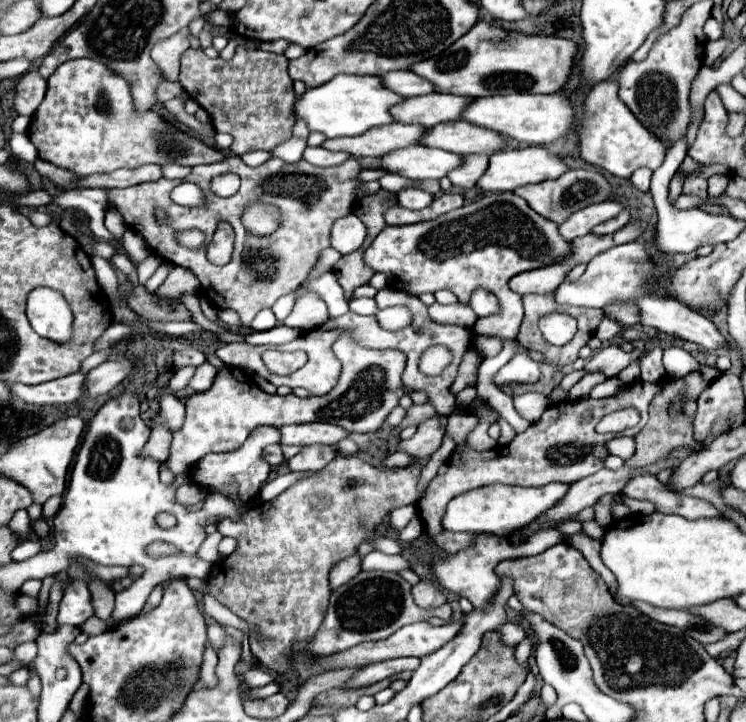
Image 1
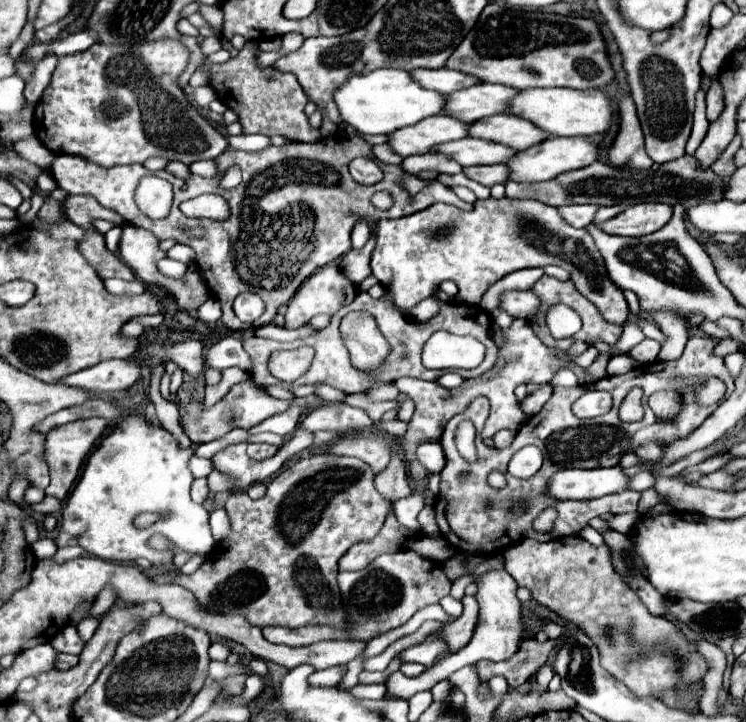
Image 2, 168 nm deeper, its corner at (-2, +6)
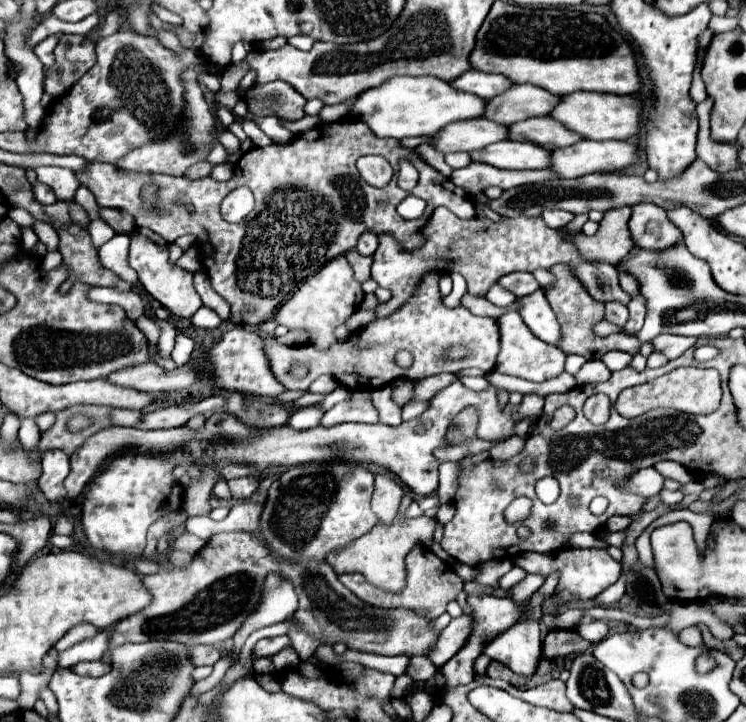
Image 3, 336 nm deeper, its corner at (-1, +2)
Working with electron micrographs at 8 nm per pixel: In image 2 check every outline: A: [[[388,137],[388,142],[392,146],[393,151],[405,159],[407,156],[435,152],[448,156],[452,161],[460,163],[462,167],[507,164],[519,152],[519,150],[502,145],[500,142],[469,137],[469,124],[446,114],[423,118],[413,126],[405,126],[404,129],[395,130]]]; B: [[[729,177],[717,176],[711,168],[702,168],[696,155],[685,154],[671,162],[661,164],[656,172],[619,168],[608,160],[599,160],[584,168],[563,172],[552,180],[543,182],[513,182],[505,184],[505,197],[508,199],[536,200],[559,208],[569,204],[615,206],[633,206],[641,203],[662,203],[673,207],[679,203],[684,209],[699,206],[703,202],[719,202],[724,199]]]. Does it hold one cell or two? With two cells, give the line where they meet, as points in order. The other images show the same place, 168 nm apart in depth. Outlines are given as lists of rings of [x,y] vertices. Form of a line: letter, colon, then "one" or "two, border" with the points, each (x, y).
A: two, border (468, 137), (444, 142), (433, 151)
B: one

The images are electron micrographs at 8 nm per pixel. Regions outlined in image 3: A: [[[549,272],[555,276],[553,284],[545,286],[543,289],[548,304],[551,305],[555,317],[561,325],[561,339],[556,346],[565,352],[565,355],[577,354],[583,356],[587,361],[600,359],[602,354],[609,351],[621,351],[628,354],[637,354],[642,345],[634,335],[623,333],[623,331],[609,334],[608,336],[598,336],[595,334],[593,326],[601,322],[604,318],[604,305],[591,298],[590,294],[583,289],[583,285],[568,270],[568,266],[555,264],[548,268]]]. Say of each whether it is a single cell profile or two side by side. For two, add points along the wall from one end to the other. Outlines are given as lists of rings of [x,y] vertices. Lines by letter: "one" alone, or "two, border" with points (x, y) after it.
A: one

